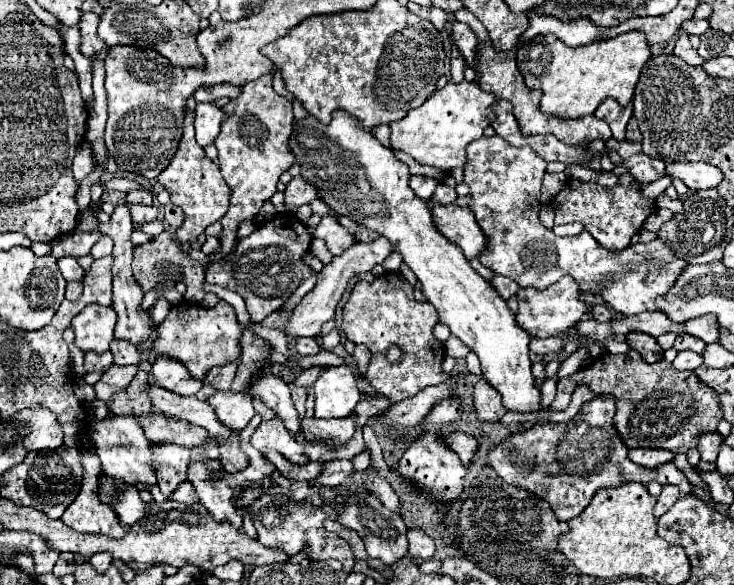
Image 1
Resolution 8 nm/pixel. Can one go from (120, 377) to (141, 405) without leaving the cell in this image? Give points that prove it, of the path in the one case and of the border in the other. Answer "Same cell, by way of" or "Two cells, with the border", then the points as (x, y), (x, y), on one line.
Two cells, with the border (108, 408), (111, 407), (115, 394), (127, 390), (132, 379), (137, 375), (139, 366)

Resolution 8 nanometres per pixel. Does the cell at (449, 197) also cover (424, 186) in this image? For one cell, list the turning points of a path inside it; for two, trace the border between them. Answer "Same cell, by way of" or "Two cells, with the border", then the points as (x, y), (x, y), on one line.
Two cells, with the border (428, 201), (431, 199), (433, 192), (435, 192), (437, 186), (441, 182)

